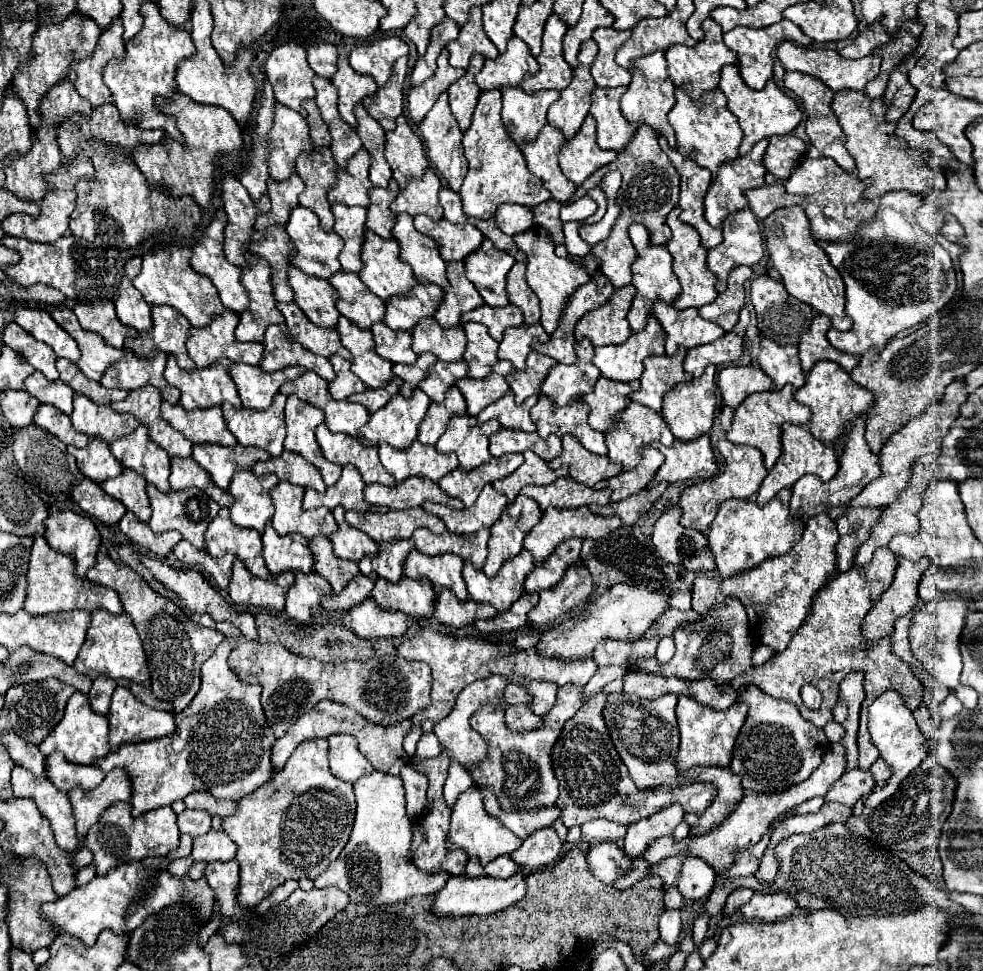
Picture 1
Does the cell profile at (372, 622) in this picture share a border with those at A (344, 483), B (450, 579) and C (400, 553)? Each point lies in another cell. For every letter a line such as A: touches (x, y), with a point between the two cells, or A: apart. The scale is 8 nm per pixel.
A: apart
B: apart
C: apart

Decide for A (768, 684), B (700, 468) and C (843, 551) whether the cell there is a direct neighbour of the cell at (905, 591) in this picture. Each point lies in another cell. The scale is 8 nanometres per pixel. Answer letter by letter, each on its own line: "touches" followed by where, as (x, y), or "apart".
A: touches (875, 603)
B: apart
C: apart

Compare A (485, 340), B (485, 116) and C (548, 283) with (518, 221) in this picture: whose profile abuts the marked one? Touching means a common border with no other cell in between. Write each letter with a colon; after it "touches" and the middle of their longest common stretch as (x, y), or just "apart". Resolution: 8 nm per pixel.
A: apart
B: touches (512, 203)
C: touches (523, 231)

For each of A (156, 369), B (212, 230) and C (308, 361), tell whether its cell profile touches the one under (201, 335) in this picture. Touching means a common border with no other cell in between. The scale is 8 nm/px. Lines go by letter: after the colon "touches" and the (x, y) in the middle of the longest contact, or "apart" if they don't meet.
A: apart
B: touches (232, 311)
C: touches (263, 355)

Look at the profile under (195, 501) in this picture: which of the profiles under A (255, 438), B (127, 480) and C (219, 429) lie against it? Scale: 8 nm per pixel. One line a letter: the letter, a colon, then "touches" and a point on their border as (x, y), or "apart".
A: apart
B: touches (149, 502)
C: apart

